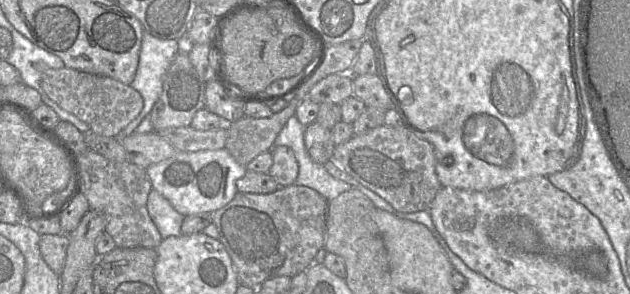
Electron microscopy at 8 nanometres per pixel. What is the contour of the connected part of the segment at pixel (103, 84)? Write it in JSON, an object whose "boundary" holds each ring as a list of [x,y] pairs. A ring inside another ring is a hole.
{"boundary":[[[72,68],[48,69],[41,78],[41,87],[62,109],[87,123],[91,131],[108,137],[119,133],[141,112],[144,101],[131,85],[114,78]]]}

